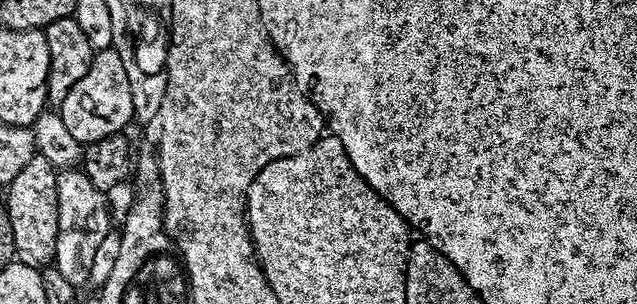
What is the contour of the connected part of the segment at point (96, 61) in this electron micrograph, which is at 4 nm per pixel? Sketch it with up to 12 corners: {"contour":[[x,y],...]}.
{"contour":[[101,49],[58,112],[82,146],[127,130],[134,78]]}

